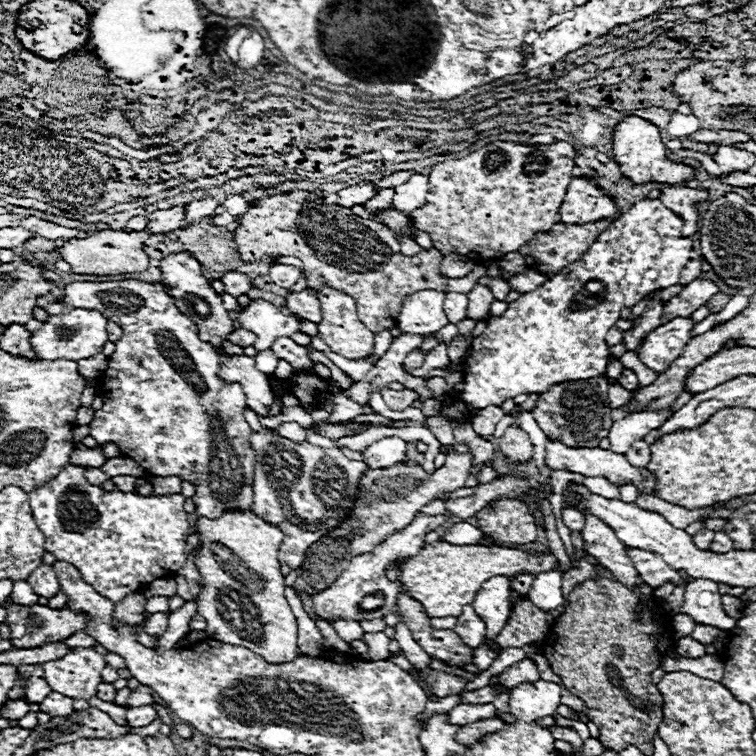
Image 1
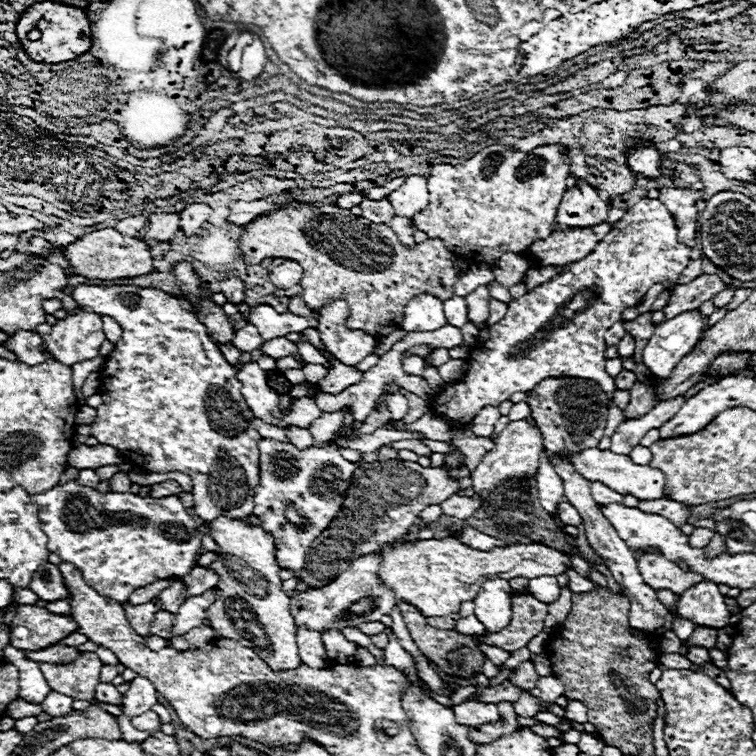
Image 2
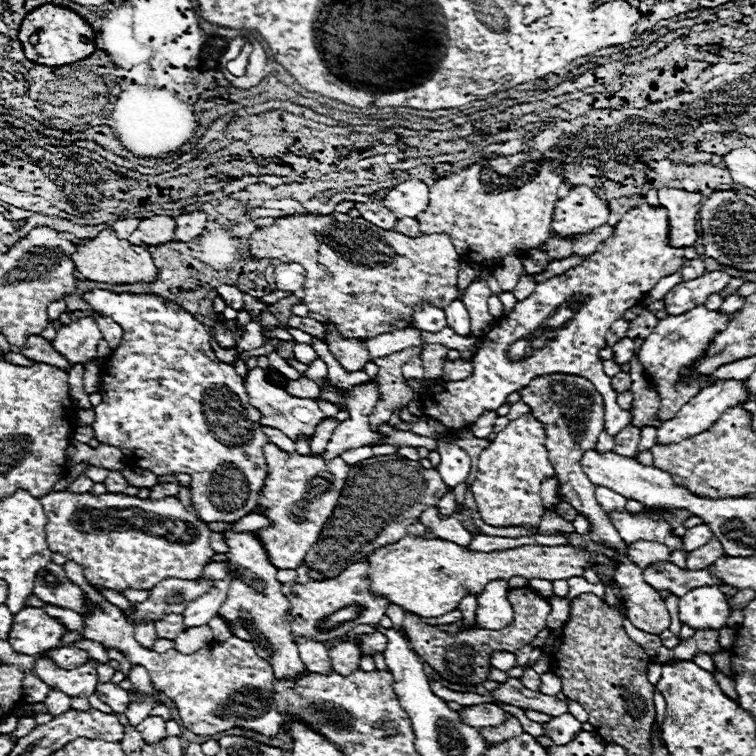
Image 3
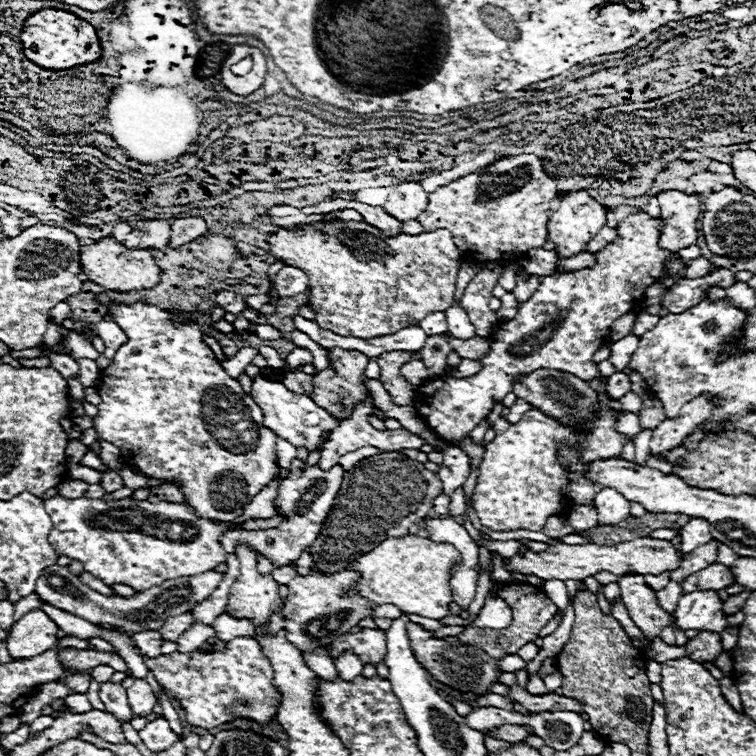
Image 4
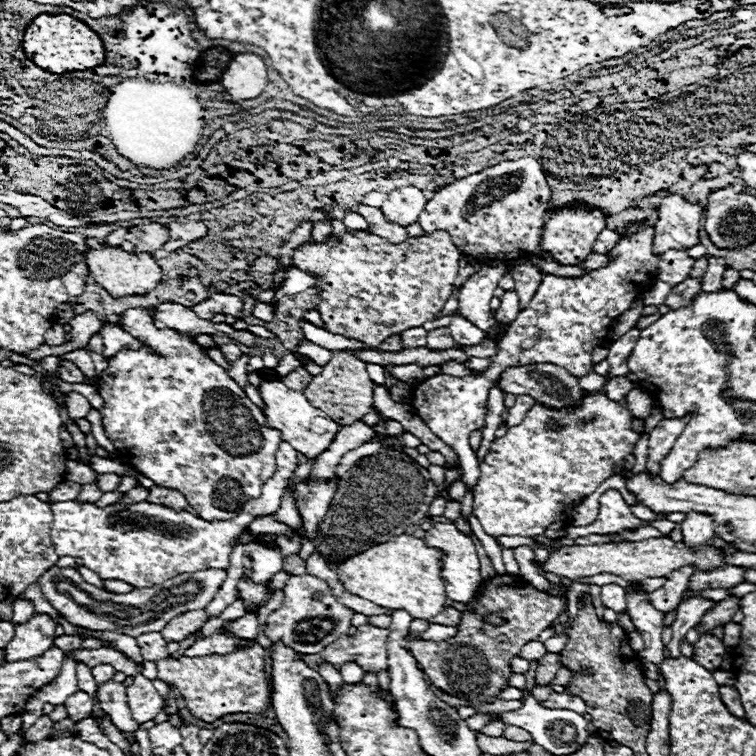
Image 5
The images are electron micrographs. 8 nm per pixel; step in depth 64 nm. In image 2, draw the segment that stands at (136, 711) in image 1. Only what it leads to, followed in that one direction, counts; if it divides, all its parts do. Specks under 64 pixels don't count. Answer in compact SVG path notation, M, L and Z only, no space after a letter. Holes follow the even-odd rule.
M146 710L144 714L130 718L130 722L132 722L132 726L138 728L138 730L152 730L152 732L158 732L158 730L160 730L160 718L158 718L158 714L152 712L152 710Z

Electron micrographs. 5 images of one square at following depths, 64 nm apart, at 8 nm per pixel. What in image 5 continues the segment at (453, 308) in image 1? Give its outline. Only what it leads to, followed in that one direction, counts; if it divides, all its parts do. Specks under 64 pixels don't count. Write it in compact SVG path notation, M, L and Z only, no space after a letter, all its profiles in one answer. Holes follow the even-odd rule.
M454 312L452 322L450 322L450 336L454 338L454 342L470 346L470 344L478 344L484 340L484 332L480 332L476 326L472 326L460 312Z

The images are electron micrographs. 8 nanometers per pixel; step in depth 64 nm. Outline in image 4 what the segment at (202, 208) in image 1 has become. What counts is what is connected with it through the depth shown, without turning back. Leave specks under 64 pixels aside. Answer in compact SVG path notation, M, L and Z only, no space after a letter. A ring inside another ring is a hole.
M198 216L176 218L176 220L172 220L170 246L176 248L176 246L182 246L182 244L188 244L202 234L206 234L206 220L204 218L198 218Z

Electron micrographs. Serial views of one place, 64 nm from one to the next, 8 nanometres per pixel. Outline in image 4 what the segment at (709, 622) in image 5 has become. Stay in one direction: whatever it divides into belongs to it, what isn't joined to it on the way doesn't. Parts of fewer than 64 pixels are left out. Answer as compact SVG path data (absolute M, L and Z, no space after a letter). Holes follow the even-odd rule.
M744 590L744 592L740 592L740 594L734 594L734 596L730 596L726 602L724 602L724 614L734 614L734 612L738 612L738 610L742 610L742 606L744 606L744 602L748 600L748 596L750 596L750 590Z

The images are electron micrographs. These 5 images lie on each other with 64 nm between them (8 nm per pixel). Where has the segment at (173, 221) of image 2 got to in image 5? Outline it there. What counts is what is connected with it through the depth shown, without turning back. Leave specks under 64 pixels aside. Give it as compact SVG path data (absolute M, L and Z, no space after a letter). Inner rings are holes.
M140 224L130 228L130 232L126 234L126 240L120 244L122 250L140 254L140 250L148 250L150 254L160 250L168 240L168 228L164 224Z

